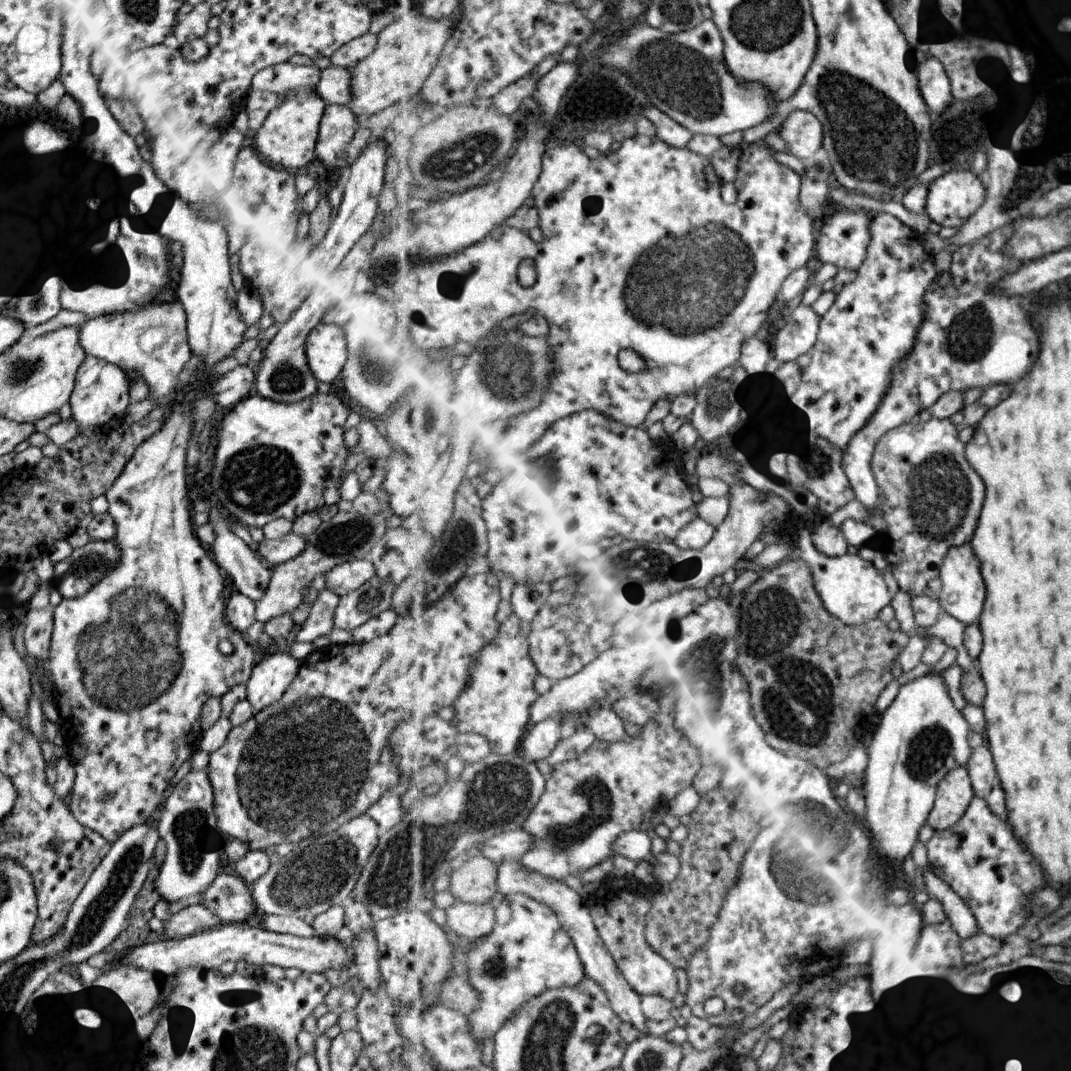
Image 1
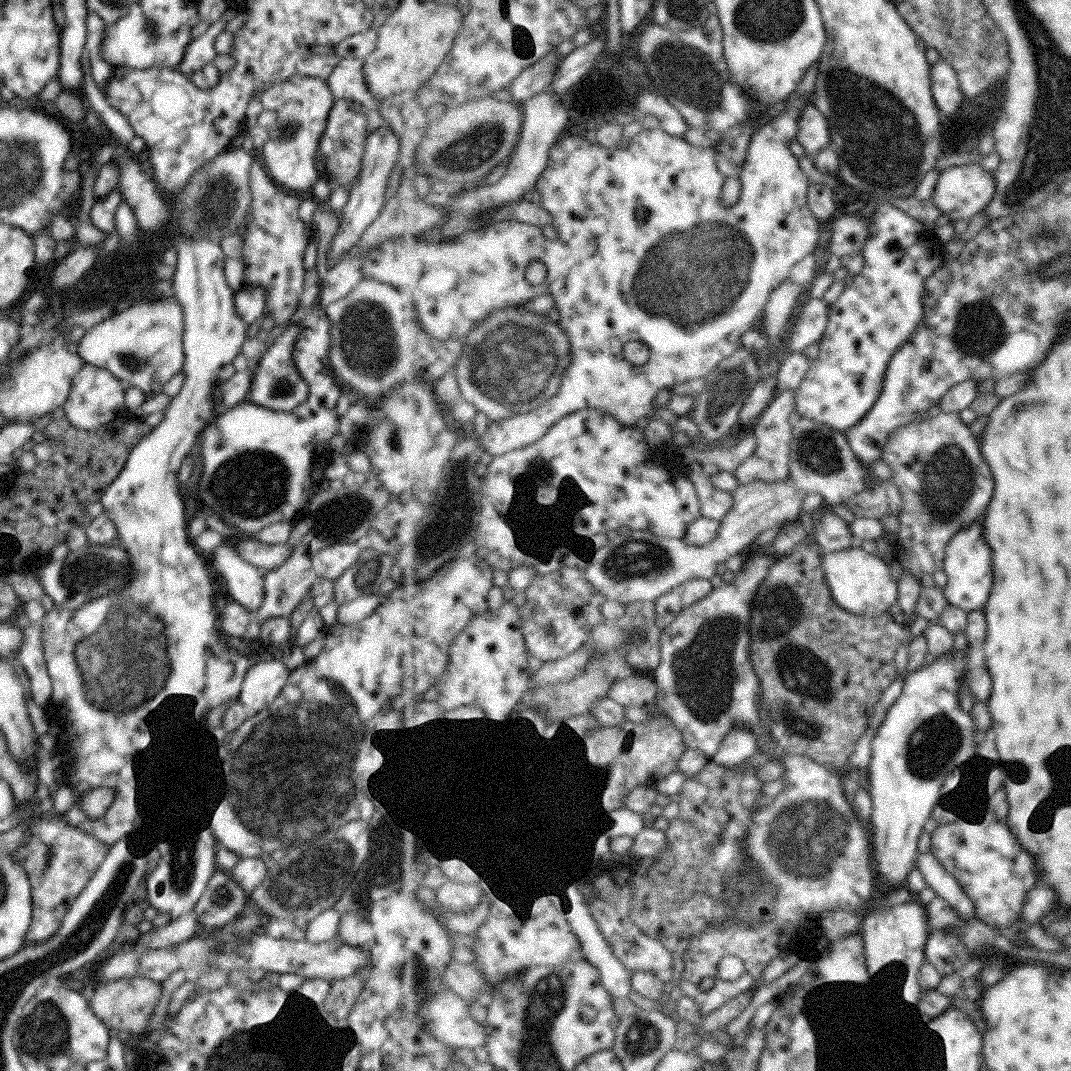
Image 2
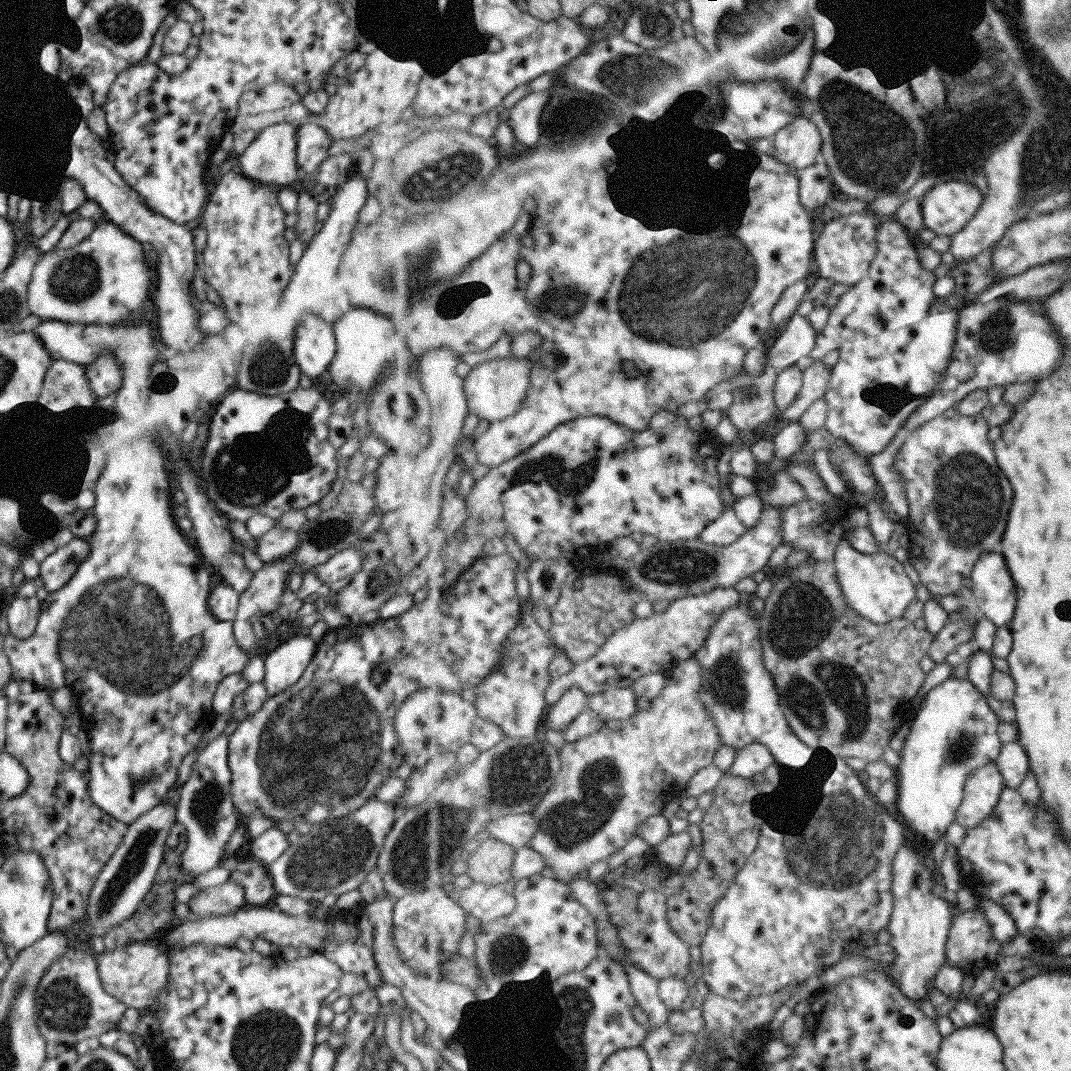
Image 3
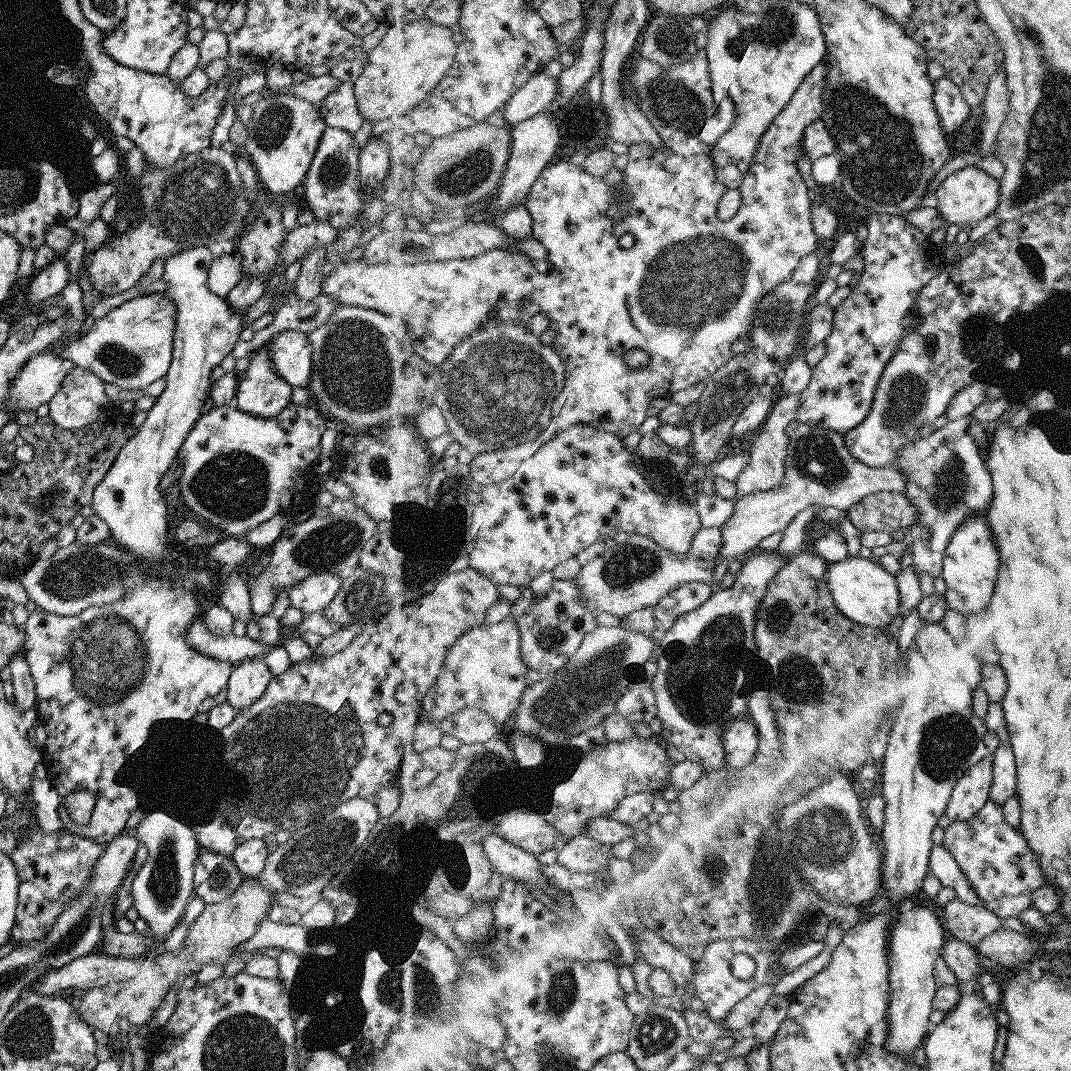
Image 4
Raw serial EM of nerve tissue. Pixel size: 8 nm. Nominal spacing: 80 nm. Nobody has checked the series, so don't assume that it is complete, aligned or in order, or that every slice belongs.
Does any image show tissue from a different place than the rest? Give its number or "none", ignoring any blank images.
none

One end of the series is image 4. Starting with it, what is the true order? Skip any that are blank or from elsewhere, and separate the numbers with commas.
4, 2, 1, 3

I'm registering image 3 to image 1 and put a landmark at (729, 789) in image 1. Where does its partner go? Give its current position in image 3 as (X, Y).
(744, 772)

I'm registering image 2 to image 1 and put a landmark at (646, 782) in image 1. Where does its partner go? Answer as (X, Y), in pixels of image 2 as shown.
(638, 761)

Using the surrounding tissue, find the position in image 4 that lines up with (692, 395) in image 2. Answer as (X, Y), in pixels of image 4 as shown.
(692, 404)

